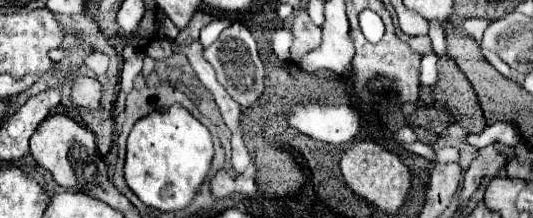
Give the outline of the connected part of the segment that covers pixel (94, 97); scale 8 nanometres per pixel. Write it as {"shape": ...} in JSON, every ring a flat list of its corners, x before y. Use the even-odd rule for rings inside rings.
{"shape":[[73,75,73,101,83,109,95,109,101,99,101,83,97,79,89,79,83,75]]}

